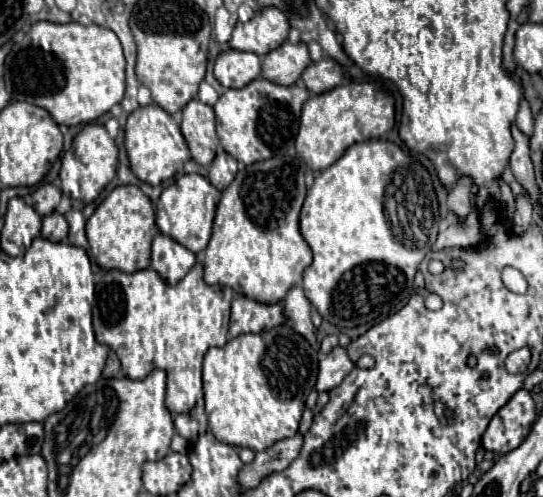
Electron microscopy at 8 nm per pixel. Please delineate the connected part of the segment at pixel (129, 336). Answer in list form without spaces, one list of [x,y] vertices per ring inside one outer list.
[[[195,263],[191,271],[177,283],[165,283],[155,269],[123,273],[119,269],[105,271],[95,287],[93,331],[99,343],[109,345],[129,379],[143,379],[151,369],[159,367],[159,357],[167,363],[167,409],[171,413],[187,413],[201,403],[201,363],[209,347],[223,347],[229,333],[233,291],[207,285],[203,281],[203,265]]]

